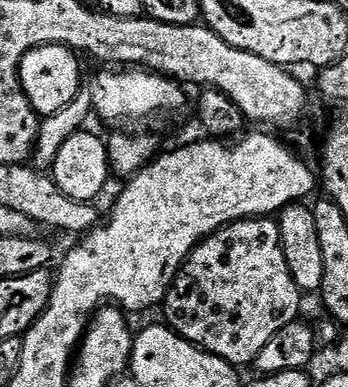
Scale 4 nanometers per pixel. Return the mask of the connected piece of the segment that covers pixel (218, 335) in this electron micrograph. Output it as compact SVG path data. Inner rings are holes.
M268 216L263 218L243 218L240 222L231 222L230 225L223 226L221 230L214 231L199 246L195 246L191 256L184 261L184 267L181 268L180 273L173 280L172 287L168 290L168 297L162 303L162 311L164 310L165 316L168 317L165 318L167 325L171 326L177 334L181 334L186 341L202 347L203 350L209 350L214 356L231 362L237 368L243 368L247 362L248 365L255 363L258 352L262 352L262 348L266 348L266 344L270 344L270 340L274 340L274 336L278 332L282 332L282 328L286 328L286 324L295 322L301 317L299 312L301 293L300 289L294 284L294 276L290 276L290 268L286 264L286 256L280 239L279 221L273 220Z

